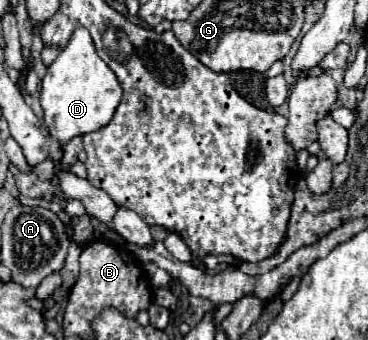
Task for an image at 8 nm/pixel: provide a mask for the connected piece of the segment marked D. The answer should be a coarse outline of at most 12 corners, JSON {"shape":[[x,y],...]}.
{"shape":[[75,28],[39,96],[61,144],[113,118],[123,90]]}

